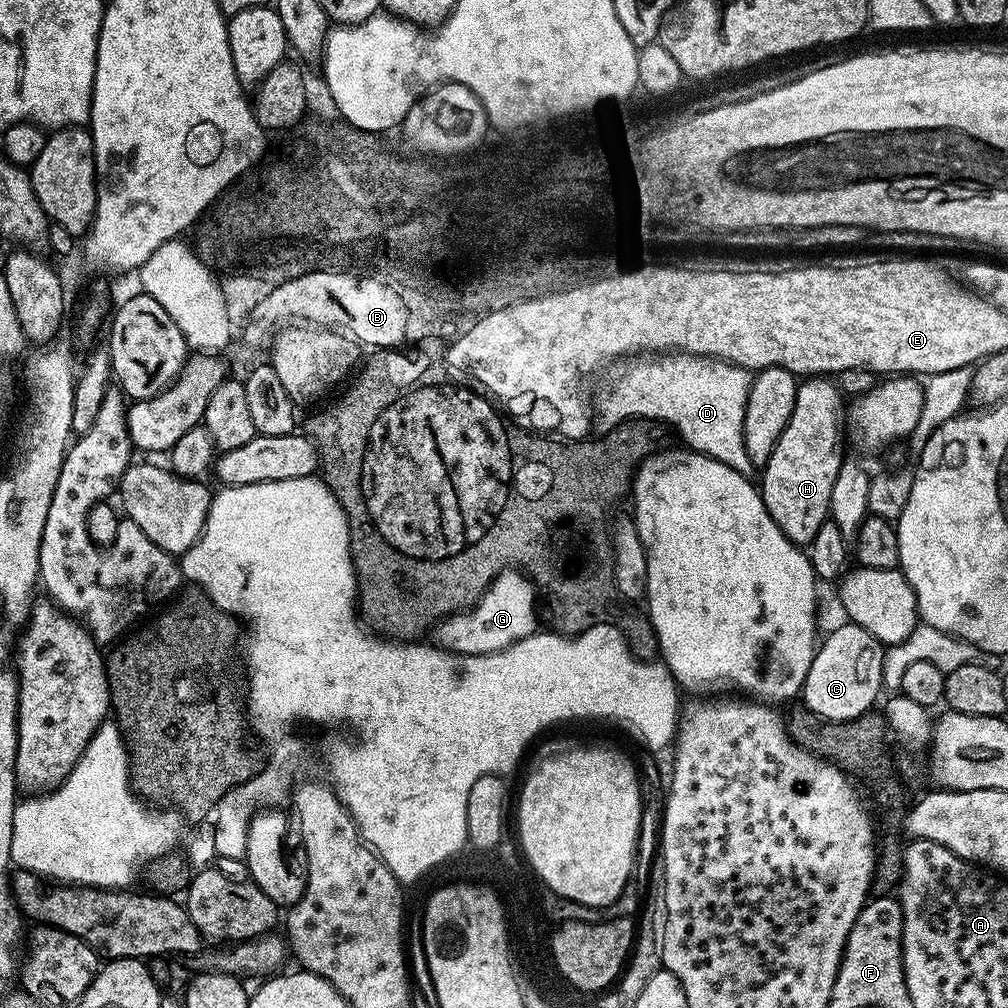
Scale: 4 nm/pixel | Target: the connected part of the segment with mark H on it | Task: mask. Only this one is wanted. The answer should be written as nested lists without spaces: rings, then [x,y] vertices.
[[[827,375],[799,381],[794,414],[778,438],[768,463],[763,465],[764,481],[759,481],[760,497],[774,522],[790,542],[806,546],[818,534],[818,526],[829,519],[834,482],[842,463],[840,427],[846,424],[846,399]]]

